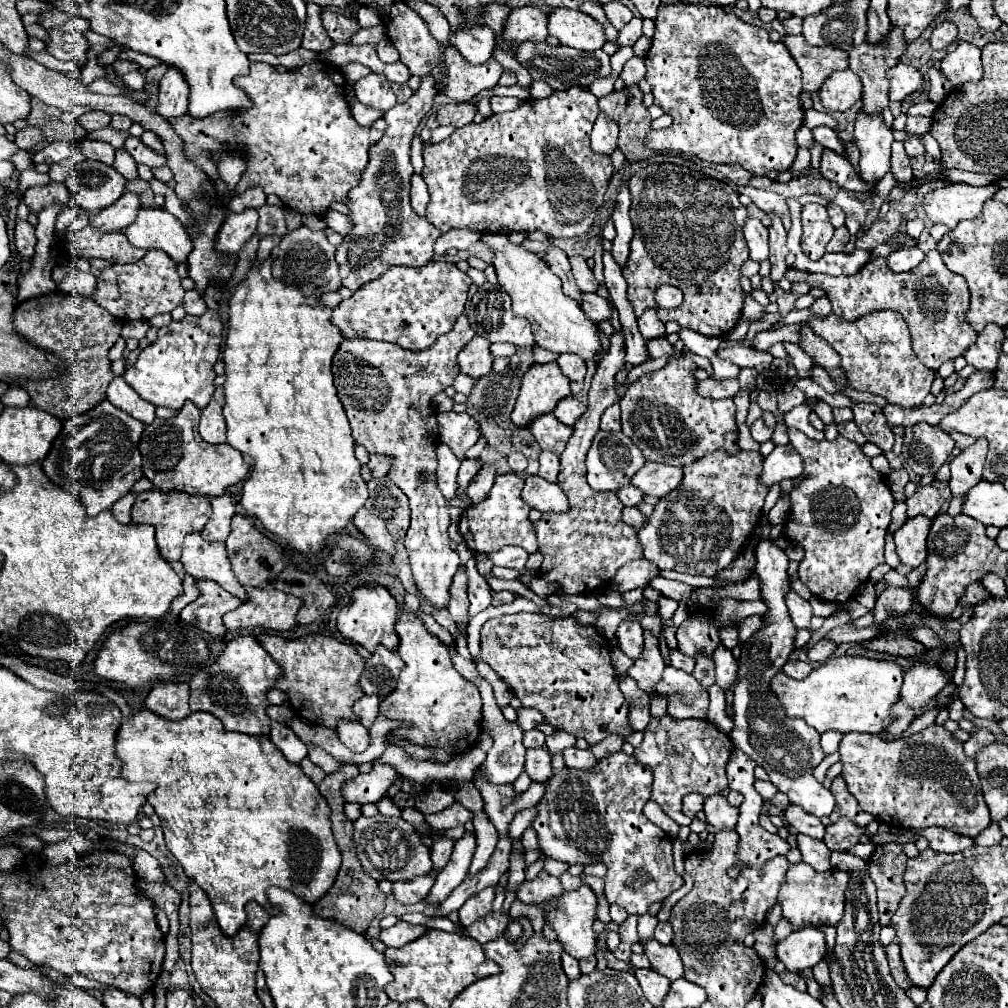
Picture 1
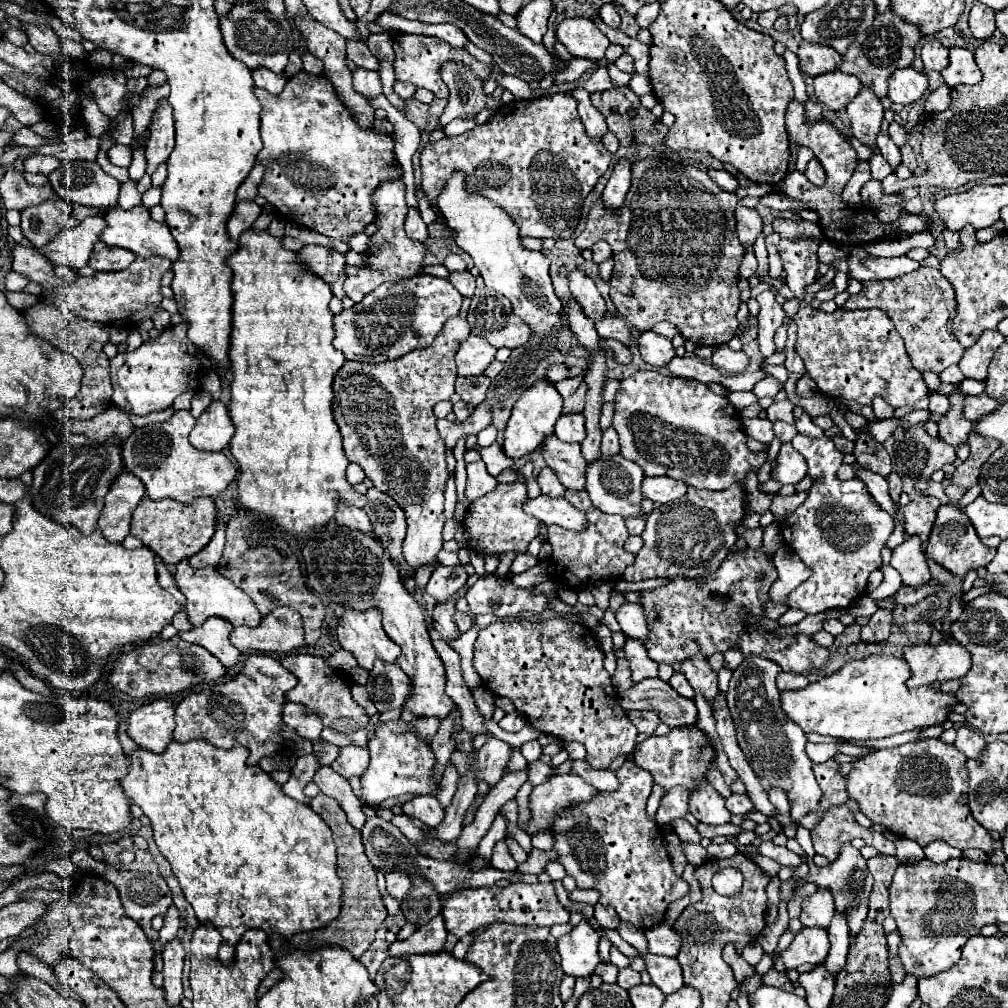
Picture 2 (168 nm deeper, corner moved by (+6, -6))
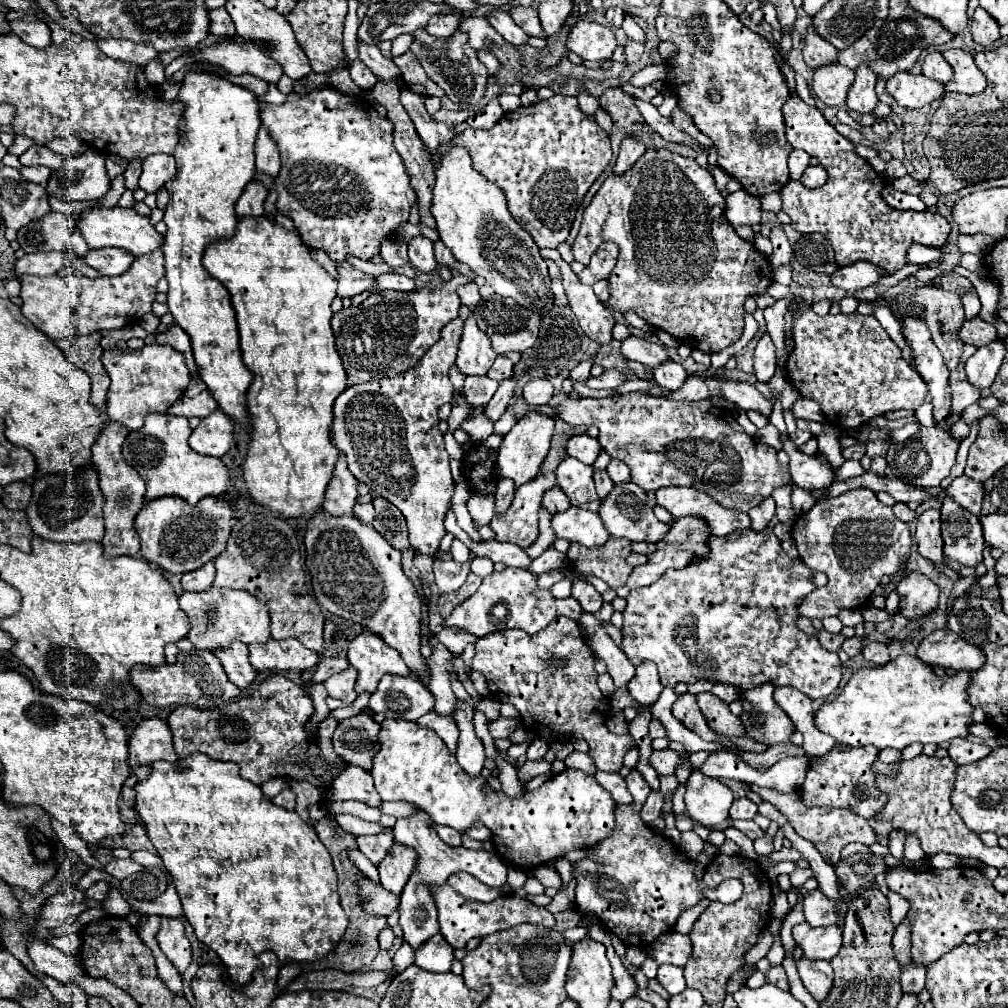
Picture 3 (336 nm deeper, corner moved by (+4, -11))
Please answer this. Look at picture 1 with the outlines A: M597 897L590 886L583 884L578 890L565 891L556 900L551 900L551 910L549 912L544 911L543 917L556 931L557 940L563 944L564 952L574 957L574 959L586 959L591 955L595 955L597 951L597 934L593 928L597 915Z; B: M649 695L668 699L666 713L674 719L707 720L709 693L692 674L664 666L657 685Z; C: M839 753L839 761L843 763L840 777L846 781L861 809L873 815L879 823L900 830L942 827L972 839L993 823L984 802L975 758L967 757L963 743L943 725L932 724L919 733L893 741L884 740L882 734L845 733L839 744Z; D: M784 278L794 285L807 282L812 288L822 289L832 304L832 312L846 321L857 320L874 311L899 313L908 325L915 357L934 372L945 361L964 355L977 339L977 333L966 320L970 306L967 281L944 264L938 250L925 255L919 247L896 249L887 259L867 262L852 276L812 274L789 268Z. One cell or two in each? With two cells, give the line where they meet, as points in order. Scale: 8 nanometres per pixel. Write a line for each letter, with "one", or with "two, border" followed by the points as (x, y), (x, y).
A: one
B: one
C: one
D: two, border (925, 255), (912, 268), (903, 272), (892, 271), (886, 265), (887, 259)

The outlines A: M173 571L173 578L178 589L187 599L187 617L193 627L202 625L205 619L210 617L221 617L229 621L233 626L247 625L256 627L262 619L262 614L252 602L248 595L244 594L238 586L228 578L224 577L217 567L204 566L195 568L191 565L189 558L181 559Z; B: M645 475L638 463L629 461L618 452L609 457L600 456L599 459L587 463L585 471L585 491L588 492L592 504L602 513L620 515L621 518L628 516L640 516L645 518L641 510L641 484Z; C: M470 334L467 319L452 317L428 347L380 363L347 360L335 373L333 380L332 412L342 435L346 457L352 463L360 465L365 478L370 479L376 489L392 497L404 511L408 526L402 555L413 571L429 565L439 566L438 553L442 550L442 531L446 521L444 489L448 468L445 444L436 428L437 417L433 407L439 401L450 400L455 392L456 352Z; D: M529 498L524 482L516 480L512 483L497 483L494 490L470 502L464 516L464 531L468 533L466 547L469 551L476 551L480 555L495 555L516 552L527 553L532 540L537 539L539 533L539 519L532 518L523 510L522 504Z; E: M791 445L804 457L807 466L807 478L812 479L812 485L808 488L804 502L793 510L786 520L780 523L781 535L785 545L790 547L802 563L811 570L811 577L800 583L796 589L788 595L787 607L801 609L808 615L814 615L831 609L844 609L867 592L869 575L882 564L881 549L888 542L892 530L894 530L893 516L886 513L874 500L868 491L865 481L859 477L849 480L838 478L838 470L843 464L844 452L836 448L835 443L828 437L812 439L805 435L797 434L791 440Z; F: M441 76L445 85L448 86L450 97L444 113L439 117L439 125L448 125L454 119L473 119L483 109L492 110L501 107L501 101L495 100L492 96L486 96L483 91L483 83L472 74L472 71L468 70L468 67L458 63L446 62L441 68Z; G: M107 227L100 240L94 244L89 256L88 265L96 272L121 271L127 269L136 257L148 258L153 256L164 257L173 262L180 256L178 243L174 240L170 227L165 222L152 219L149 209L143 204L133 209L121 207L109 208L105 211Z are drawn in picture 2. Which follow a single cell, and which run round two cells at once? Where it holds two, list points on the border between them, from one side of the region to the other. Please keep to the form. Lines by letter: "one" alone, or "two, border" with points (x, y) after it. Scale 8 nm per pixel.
A: one
B: one
C: one
D: one
E: one
F: one
G: two, border (99, 240), (112, 246), (121, 246), (130, 250), (136, 256)

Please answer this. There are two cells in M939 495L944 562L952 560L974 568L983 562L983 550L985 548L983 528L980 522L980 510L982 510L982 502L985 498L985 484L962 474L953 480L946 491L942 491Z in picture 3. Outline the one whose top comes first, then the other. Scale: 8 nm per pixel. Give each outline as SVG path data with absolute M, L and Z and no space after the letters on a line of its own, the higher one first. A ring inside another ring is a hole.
M962 474L953 480L946 491L942 491L939 495L940 500L949 495L957 504L969 510L971 514L975 514L978 519L981 518L980 510L982 510L982 502L985 498L985 484Z
M946 495L940 500L941 537L944 540L944 562L955 561L964 566L983 562L985 540L980 519Z

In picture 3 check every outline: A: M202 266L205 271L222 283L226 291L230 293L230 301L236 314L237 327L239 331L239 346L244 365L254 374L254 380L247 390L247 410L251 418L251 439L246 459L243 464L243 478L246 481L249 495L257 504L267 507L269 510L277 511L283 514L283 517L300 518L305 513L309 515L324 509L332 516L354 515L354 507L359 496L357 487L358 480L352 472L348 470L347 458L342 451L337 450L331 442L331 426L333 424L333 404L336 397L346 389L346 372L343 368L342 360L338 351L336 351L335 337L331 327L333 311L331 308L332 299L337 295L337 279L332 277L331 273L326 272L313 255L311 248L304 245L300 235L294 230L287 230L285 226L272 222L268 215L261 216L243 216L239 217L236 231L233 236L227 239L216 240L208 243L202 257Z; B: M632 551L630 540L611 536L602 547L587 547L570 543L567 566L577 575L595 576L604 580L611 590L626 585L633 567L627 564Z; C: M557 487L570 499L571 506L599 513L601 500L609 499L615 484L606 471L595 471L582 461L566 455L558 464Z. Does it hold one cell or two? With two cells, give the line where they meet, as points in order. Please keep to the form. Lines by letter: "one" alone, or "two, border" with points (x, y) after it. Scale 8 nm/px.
A: two, border (339, 451), (334, 461), (333, 472), (325, 486), (320, 505), (321, 508)
B: one
C: two, border (595, 471), (593, 473), (594, 488), (601, 499)

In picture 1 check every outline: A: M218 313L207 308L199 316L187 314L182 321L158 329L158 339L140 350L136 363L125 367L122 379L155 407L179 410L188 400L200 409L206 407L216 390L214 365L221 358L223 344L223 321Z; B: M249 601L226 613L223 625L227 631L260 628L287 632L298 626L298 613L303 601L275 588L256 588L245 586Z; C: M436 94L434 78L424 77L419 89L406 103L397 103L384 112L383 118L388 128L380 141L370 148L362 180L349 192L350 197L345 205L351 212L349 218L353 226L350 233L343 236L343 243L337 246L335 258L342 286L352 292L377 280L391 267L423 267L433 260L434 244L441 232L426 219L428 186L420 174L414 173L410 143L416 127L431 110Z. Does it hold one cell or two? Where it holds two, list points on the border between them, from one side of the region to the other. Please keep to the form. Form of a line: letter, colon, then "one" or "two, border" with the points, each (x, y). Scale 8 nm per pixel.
A: one
B: one
C: two, border (415, 174), (410, 180), (409, 204), (416, 213), (424, 216)

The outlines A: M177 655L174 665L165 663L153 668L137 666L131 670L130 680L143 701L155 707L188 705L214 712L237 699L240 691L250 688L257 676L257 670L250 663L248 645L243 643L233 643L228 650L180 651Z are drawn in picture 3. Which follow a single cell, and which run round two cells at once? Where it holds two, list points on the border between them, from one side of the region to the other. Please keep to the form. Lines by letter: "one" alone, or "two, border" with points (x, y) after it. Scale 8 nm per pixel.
A: two, border (213, 652), (220, 661), (227, 677), (241, 689)

